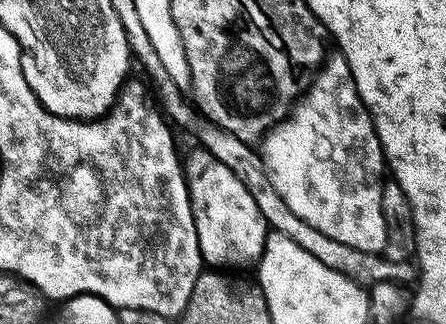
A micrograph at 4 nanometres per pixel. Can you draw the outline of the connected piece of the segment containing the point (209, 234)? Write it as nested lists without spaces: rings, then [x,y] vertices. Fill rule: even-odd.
[[[196,146],[189,156],[183,157],[182,163],[184,177],[188,183],[190,206],[194,214],[194,226],[198,230],[198,246],[205,265],[216,270],[236,270],[232,268],[248,268],[251,264],[252,267],[259,265],[260,255],[263,254],[268,241],[270,227],[241,178],[238,178],[234,171],[203,146]]]

